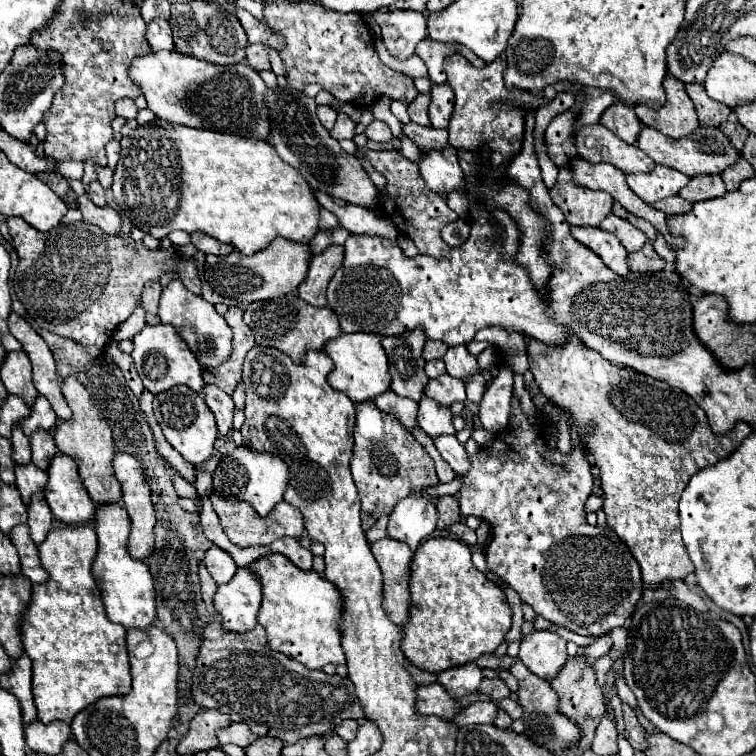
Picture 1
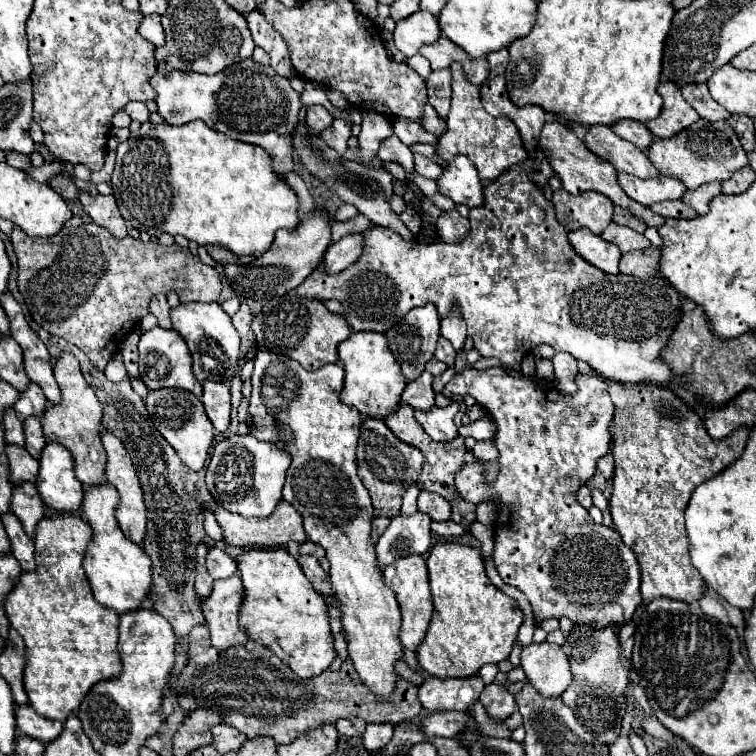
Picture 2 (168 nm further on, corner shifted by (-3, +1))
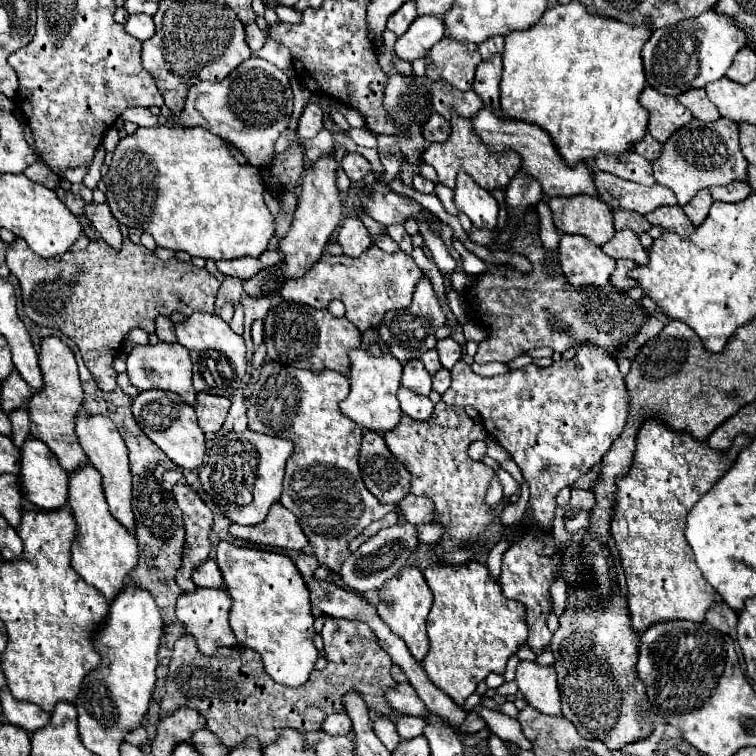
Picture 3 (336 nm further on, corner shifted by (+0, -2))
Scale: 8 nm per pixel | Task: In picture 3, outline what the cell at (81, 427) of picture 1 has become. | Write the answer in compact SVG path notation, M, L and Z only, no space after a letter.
M45 337L39 351L39 365L43 373L45 387L41 393L35 393L29 401L29 417L31 417L31 435L41 439L59 459L61 467L67 473L73 473L87 465L87 455L79 445L79 437L75 433L75 419L83 407L83 387L77 373L77 363L73 351L59 337Z

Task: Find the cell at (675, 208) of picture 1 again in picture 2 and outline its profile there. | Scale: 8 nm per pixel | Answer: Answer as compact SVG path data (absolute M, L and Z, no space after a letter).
M664 200L664 202L658 202L658 204L652 204L650 206L656 214L664 216L664 218L684 218L684 220L690 220L690 218L696 218L696 210L692 210L690 206L686 206L682 200Z

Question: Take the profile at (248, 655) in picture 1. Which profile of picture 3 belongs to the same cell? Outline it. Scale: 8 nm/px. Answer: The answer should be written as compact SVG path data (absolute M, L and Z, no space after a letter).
M329 617L323 625L321 637L329 665L323 671L313 671L309 681L301 687L283 687L265 673L261 657L257 657L253 649L241 645L223 647L217 655L209 657L199 651L195 637L185 633L173 649L161 711L173 713L181 707L193 707L207 719L207 727L219 735L229 749L251 735L267 747L285 727L295 727L303 733L319 731L327 715L345 713L343 697L351 691L357 691L363 697L369 711L389 717L393 707L387 703L385 693L395 685L391 677L391 659L381 649L369 625Z

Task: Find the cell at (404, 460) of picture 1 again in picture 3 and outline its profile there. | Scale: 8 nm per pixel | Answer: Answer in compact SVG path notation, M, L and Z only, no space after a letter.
M377 431L363 433L359 467L365 487L381 503L399 505L399 501L411 493L411 473L389 451L381 433Z

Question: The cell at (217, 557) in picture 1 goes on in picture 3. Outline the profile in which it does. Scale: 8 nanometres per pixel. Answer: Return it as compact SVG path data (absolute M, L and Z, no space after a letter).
M205 561L201 567L193 571L193 583L197 587L223 587L223 575L215 561Z

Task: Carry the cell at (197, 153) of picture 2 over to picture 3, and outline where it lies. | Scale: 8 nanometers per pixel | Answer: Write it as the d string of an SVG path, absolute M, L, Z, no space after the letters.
M139 127L135 135L127 135L119 141L105 183L107 203L115 219L129 229L153 235L157 245L173 251L187 251L189 255L215 261L239 259L245 255L259 257L275 235L275 217L265 205L263 195L267 187L259 169L249 163L239 163L229 143L201 127Z

